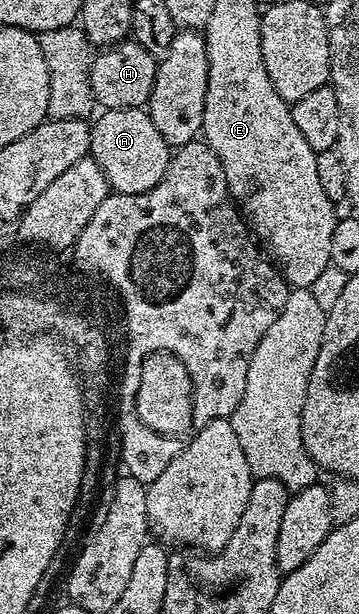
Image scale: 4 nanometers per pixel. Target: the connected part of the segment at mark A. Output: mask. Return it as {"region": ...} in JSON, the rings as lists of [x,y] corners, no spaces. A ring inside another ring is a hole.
{"region":[[[108,108],[91,127],[89,155],[104,170],[114,192],[140,194],[152,190],[164,178],[170,165],[172,149],[160,138],[149,111],[142,108]]]}

